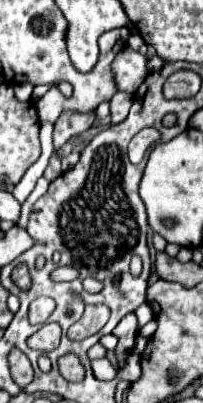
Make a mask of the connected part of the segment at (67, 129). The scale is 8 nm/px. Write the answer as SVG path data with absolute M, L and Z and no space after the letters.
M66 112L56 124L54 124L54 148L60 148L62 144L66 144L72 136L84 132L86 128L90 128L94 122L94 112L90 114L74 114L74 112Z

